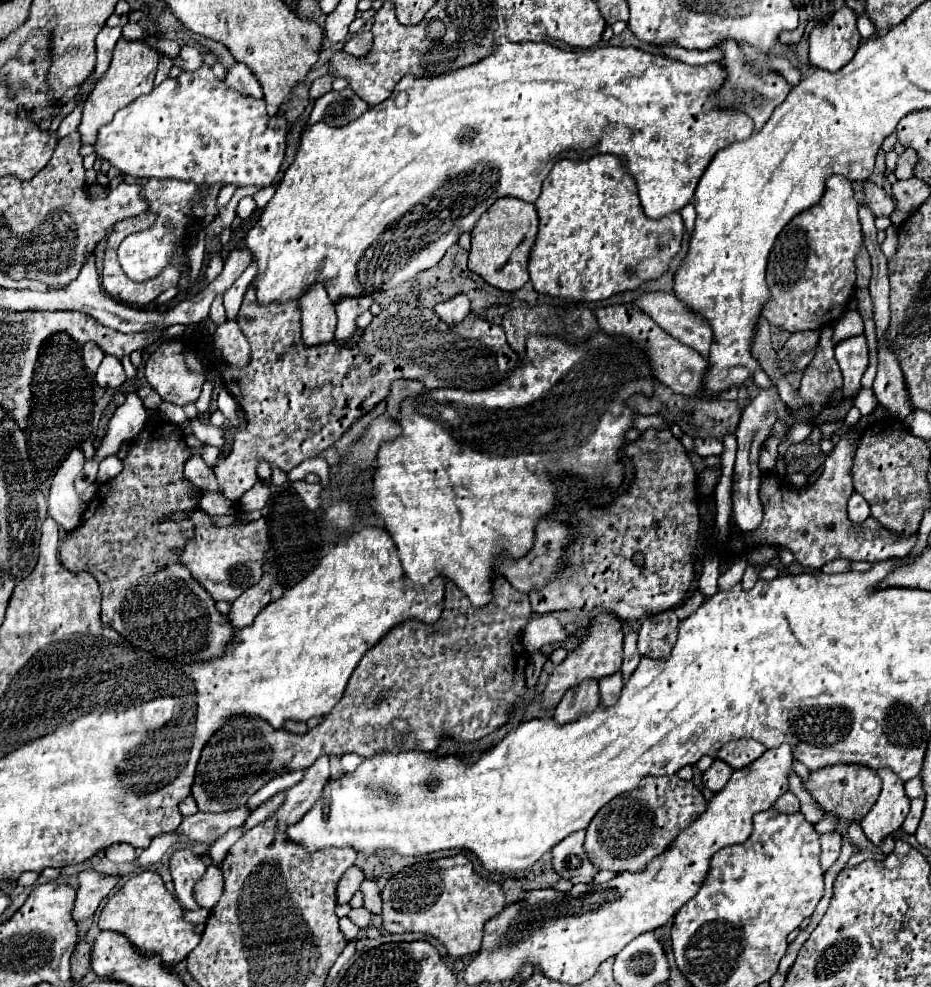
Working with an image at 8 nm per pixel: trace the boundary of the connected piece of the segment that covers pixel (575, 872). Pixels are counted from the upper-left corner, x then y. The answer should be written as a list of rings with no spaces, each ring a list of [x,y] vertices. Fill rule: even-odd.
[[[574,832],[552,848],[554,870],[560,874],[560,878],[570,880],[572,884],[590,884],[598,874],[598,868],[592,866],[584,852],[584,834],[586,832]]]

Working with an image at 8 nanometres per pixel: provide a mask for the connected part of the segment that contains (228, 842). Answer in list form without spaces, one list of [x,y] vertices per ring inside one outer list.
[[[232,828],[230,832],[226,832],[220,840],[216,840],[216,842],[212,844],[212,848],[210,848],[210,856],[212,856],[212,860],[214,860],[216,866],[222,864],[226,852],[230,850],[230,846],[232,846],[240,836],[242,836],[242,830],[240,830],[240,828]]]

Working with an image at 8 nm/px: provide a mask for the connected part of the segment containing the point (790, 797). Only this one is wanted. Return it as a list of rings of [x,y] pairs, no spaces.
[[[784,792],[784,796],[780,800],[776,800],[774,810],[784,812],[784,814],[792,814],[792,812],[800,810],[800,802],[798,802],[798,798],[792,792]]]

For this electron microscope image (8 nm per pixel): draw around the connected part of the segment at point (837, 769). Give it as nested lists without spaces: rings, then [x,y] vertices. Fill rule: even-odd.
[[[836,764],[836,766],[828,766],[828,768],[818,768],[816,772],[810,770],[810,778],[802,782],[804,788],[810,792],[812,800],[826,812],[838,818],[836,822],[836,830],[846,836],[846,830],[852,822],[862,820],[872,804],[876,802],[878,794],[880,794],[880,778],[876,774],[876,770],[872,768],[860,768],[854,764]]]

